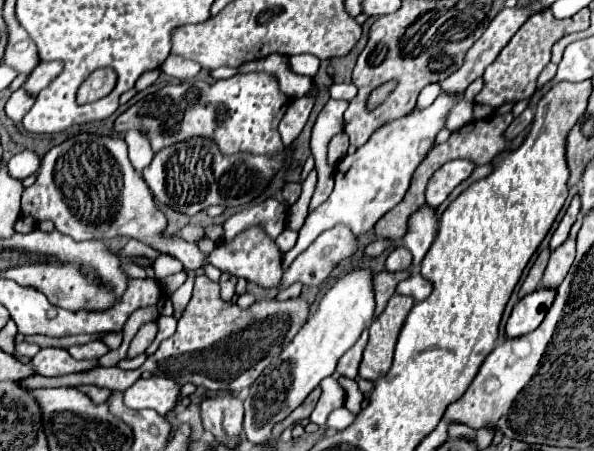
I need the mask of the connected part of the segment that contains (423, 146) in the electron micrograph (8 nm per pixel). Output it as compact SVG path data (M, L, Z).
M441 93L433 105L425 109L413 109L411 113L389 121L375 129L371 139L361 145L353 155L343 159L335 167L335 189L329 199L311 211L305 219L305 225L298 232L296 245L284 253L282 267L286 270L295 258L305 251L311 241L321 235L325 229L335 227L337 223L351 229L353 235L363 235L375 227L375 223L397 203L401 203L403 195L409 189L409 181L417 165L427 157L431 147L435 145L437 133L445 127L451 109L461 101L459 93Z

